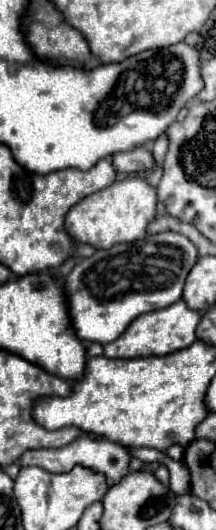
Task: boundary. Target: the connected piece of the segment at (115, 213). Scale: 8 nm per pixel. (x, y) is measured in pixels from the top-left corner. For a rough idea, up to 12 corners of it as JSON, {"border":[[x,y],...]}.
{"border":[[142,177],[78,201],[66,233],[94,249],[146,237],[156,191]]}

